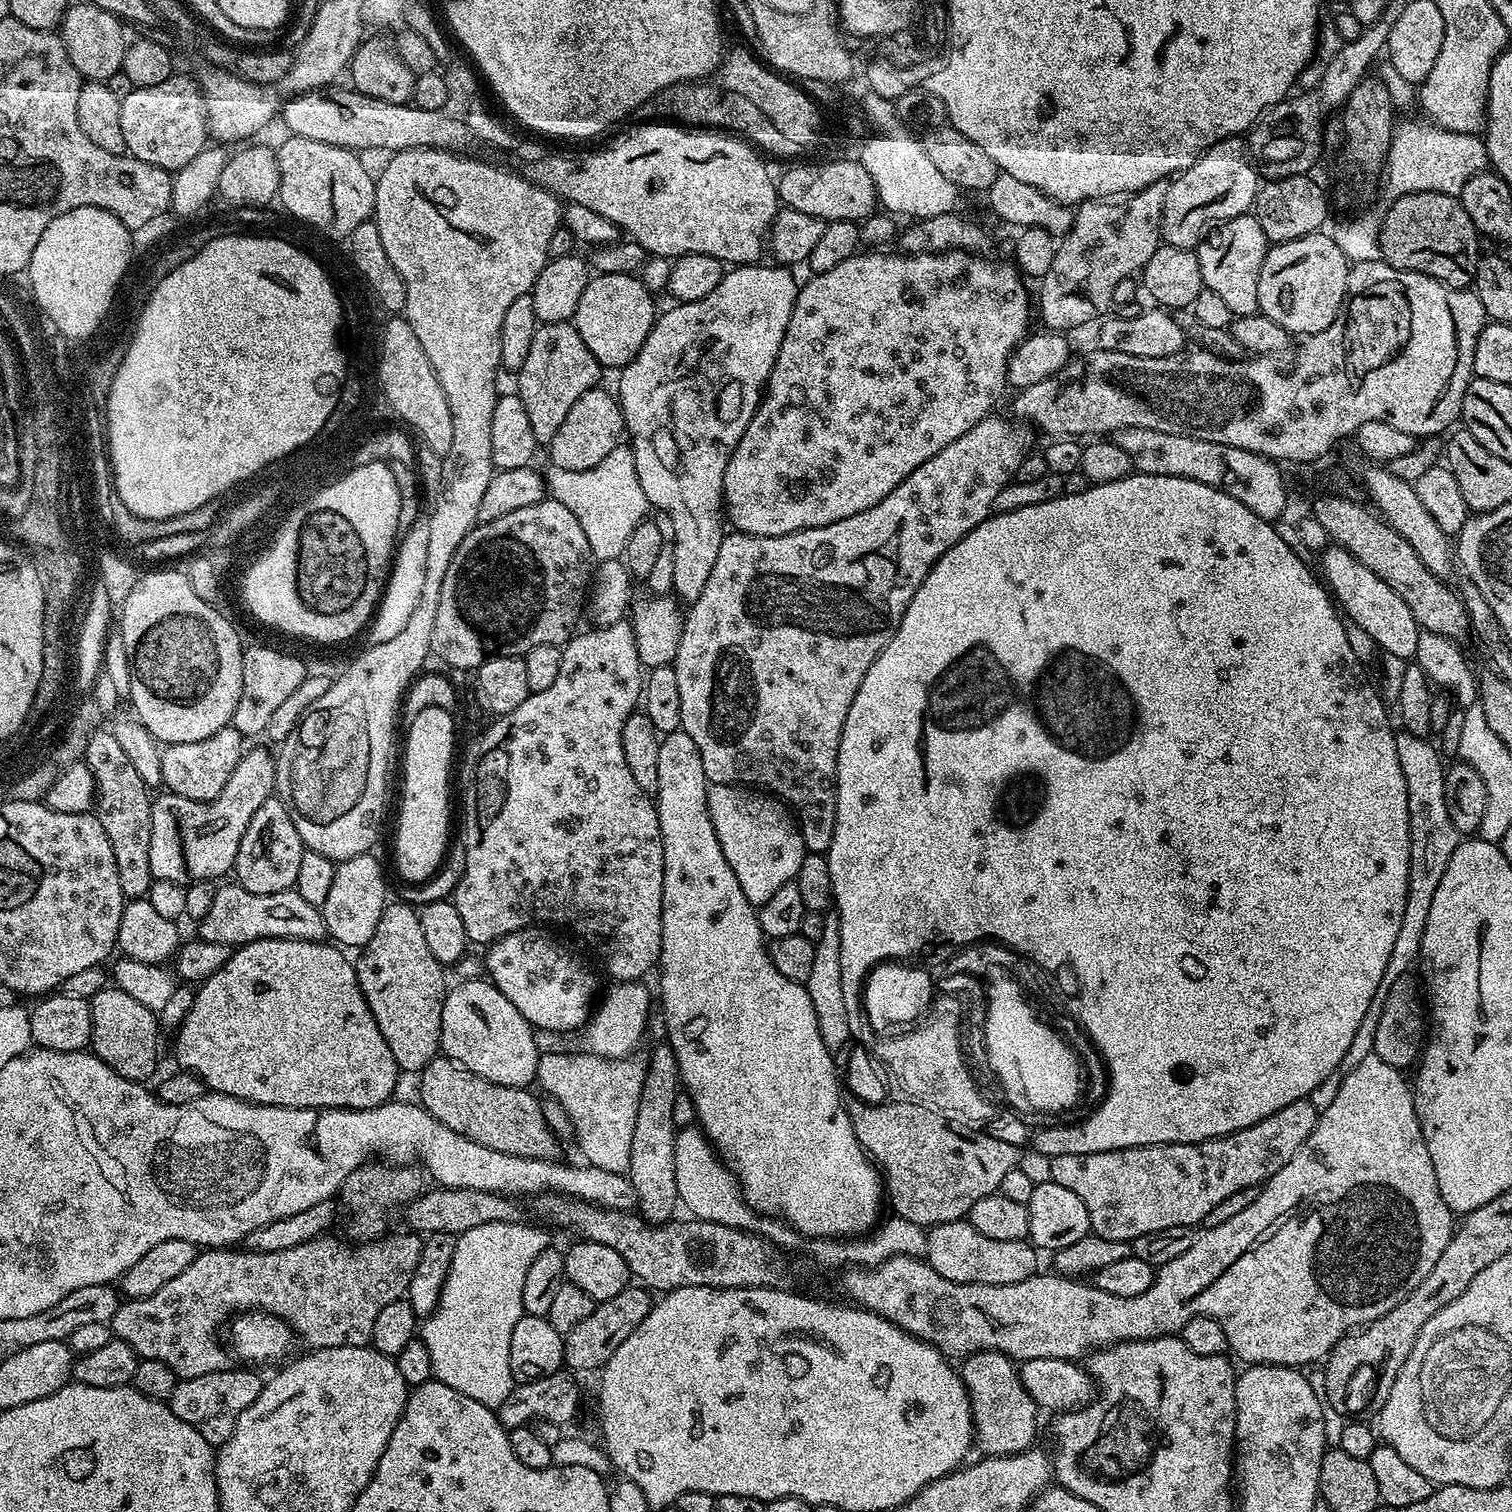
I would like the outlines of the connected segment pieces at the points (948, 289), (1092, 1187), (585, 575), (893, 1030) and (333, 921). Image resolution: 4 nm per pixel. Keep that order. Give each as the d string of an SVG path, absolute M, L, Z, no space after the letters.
M868 250L863 254L851 256L842 266L834 270L817 272L799 285L794 310L790 322L784 331L782 346L778 358L772 367L772 373L764 389L750 426L742 434L742 442L728 459L724 475L724 506L726 520L737 532L755 536L781 536L794 534L807 528L830 526L830 522L842 522L850 514L870 510L890 490L894 490L922 462L930 462L938 450L946 450L950 442L962 438L987 416L993 415L1000 395L1008 388L1008 360L1012 351L1029 335L1028 328L1028 292L1021 273L1011 263L999 264L996 260L983 260L980 254L968 250L950 252L917 252L915 254L897 254L892 250Z
M1311 1099L1299 1100L1290 1102L1290 1106L1282 1106L1282 1110L1274 1110L1274 1114L1262 1118L1262 1122L1254 1122L1254 1126L1246 1126L1242 1130L1225 1136L1215 1136L1213 1140L1203 1140L1200 1144L1143 1144L1137 1148L1115 1148L1094 1154L1058 1154L1052 1157L1050 1162L1050 1178L1052 1183L1066 1186L1066 1190L1071 1190L1082 1201L1082 1206L1086 1206L1086 1214L1090 1218L1091 1231L1107 1240L1131 1242L1142 1234L1154 1234L1154 1230L1167 1230L1169 1226L1192 1228L1196 1224L1199 1225L1206 1218L1206 1214L1210 1214L1210 1210L1214 1210L1214 1206L1218 1206L1218 1202L1223 1202L1229 1194L1235 1194L1237 1190L1247 1188L1260 1188L1274 1174L1278 1174L1278 1170L1282 1170L1282 1166L1286 1166L1286 1162L1294 1158L1298 1146L1302 1146L1302 1142L1310 1138L1310 1130L1314 1130L1317 1115L1318 1109L1313 1106Z
M546 498L541 504L510 510L494 522L477 523L446 570L438 618L434 618L431 655L452 668L475 670L490 656L523 657L534 646L567 644L577 631L580 612L582 616L585 611L593 571L594 557L586 533L562 502Z
M938 938L924 940L920 948L912 948L912 952L896 952L896 956L880 956L880 960L872 960L868 968L864 968L864 976L860 976L858 989L858 1007L877 1037L894 1036L903 1028L915 1029L916 1020L920 1020L930 1012L930 961L942 951Z
M365 854L339 861L334 883L330 885L330 894L322 909L327 935L345 949L359 950L370 942L374 929L378 927L378 918L382 918L385 903L389 899L388 888L384 885L384 868L374 857Z

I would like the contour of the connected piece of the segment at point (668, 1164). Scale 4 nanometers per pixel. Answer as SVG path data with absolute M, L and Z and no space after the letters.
M666 1042L652 1048L646 1059L642 1094L638 1098L638 1114L634 1118L634 1142L630 1142L629 1182L634 1186L639 1215L650 1224L666 1224L677 1215L680 1204L676 1173L676 1134L674 1098L682 1095L678 1058Z

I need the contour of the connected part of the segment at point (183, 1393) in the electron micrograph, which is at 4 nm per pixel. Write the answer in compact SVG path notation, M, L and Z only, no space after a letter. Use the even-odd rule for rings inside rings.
M233 1366L225 1372L202 1374L202 1378L177 1380L170 1401L172 1413L182 1418L186 1426L194 1426L194 1430L198 1430L198 1434L202 1434L208 1444L224 1444L234 1432L238 1414L242 1414L242 1410L246 1410L246 1406L250 1406L250 1402L254 1402L254 1398L258 1398L264 1388L264 1380L256 1372L259 1371L249 1370L244 1366Z

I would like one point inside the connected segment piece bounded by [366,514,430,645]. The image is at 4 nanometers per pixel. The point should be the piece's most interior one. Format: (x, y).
(403, 587)

